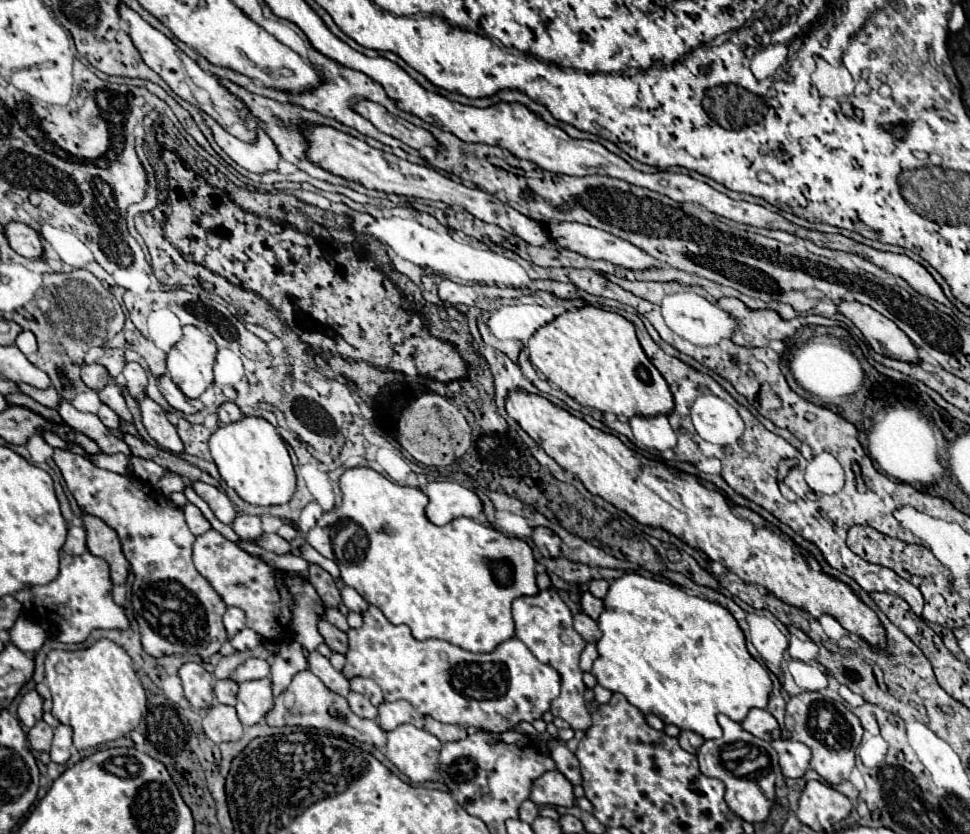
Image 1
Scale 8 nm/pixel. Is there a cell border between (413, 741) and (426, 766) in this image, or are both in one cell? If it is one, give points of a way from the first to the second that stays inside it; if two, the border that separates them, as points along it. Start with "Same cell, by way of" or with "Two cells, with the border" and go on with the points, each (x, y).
Same cell, by way of (425, 765)

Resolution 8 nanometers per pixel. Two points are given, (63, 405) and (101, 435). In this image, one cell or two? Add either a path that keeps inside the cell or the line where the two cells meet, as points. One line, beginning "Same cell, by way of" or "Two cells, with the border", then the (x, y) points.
Same cell, by way of (80, 420)

